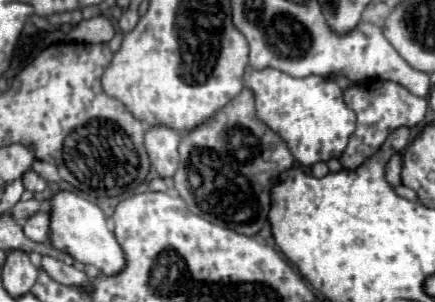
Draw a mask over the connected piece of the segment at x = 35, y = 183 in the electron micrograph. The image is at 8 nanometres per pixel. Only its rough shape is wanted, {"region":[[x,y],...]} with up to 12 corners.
{"region":[[35,170],[23,172],[23,186],[43,192],[45,182]]}

